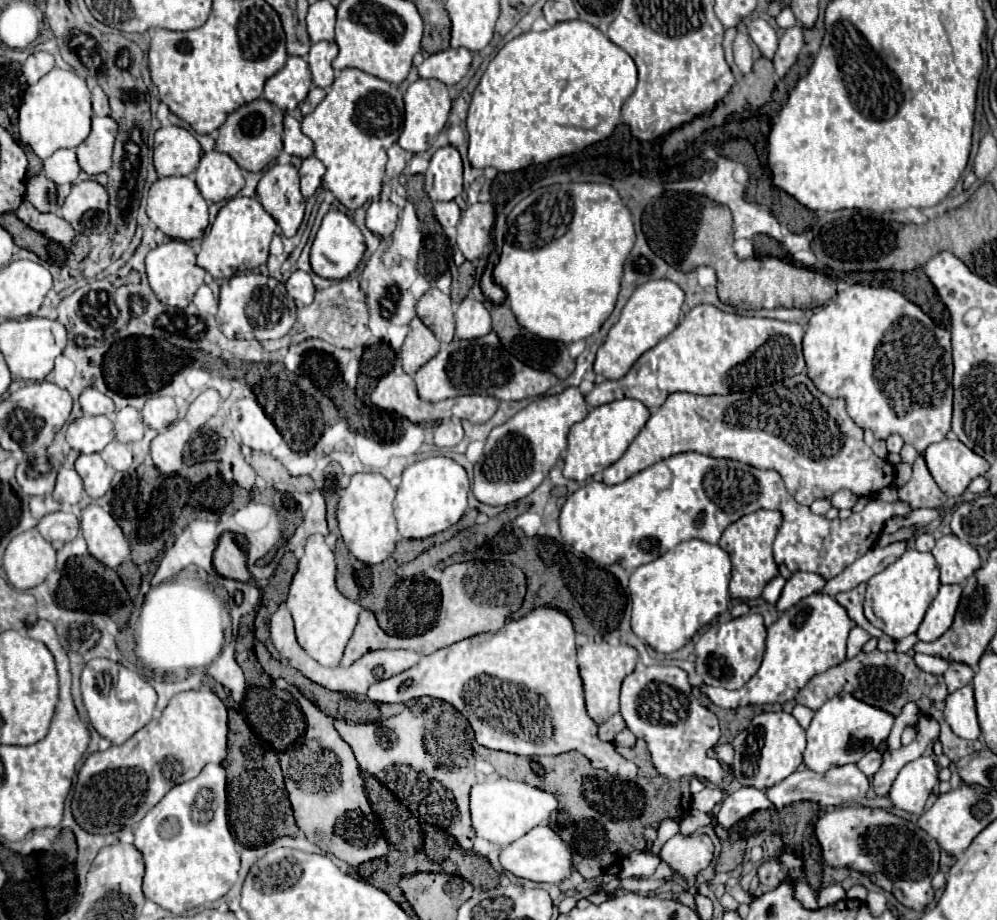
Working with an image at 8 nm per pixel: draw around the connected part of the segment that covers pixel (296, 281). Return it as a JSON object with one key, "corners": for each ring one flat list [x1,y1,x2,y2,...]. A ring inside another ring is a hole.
{"corners":[[295,270,289,280,285,282,285,288,287,288,287,294,303,304,311,304,313,302,313,296,315,296,315,286,311,282,311,276,303,270]]}

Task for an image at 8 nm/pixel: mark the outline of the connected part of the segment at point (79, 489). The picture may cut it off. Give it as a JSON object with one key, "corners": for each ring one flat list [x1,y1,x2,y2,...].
{"corners":[[61,468,57,476,57,486,53,490,53,498,61,504,77,504,83,494,83,480,77,476,73,468]]}

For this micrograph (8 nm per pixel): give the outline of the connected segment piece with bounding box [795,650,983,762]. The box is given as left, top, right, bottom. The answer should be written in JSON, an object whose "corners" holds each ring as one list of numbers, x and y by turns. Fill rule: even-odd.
{"corners":[[859,652,855,658,845,660,843,664,829,668,829,672,817,674,809,680,809,684,797,694,797,704,803,704,811,710,819,710,829,698,837,696,837,694,851,694,857,700,871,704,875,708,881,708,885,712,889,712,891,716,899,716,901,708,907,702,915,702,919,706,919,712,925,716,931,716,939,722,941,726,941,744,943,744,943,754,951,760,957,762,961,756,973,754,977,750,981,750,981,740,961,740,959,736,955,736,949,728,949,724,945,722,943,716,943,706,945,706,945,698,947,698,947,686,943,676,935,676,935,674,927,674,921,668,917,668,917,664,913,662,913,658,909,654,899,654,899,652]]}

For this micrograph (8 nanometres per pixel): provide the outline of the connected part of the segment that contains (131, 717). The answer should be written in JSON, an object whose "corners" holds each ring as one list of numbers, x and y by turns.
{"corners":[[95,658,85,664,81,674,81,694,93,728,101,738,107,738,115,746,123,744,151,720,157,702,157,694,149,682,137,672,105,658]]}

